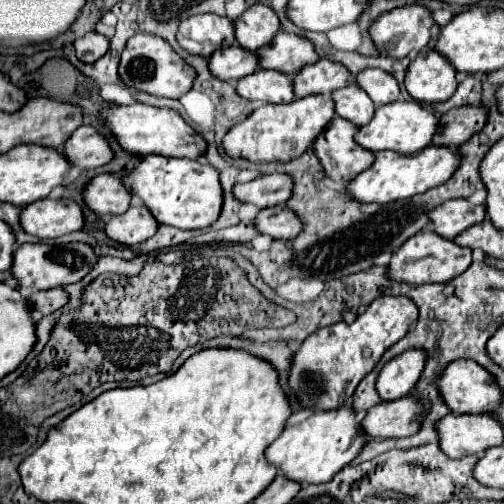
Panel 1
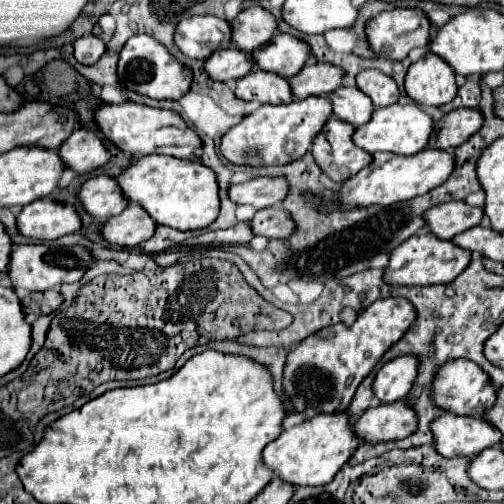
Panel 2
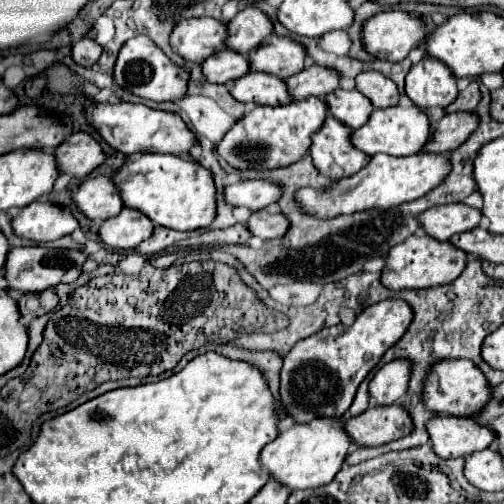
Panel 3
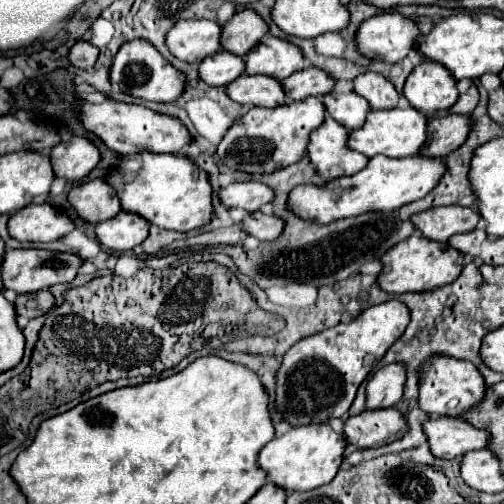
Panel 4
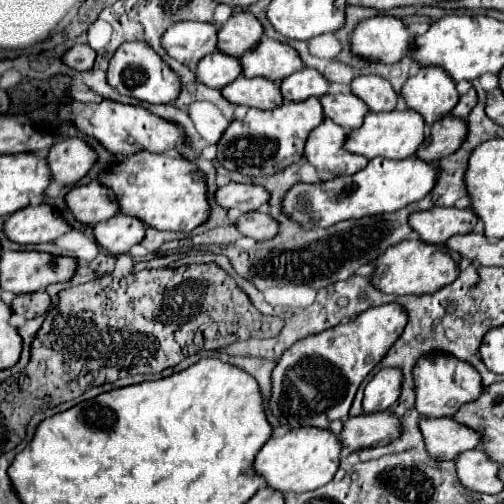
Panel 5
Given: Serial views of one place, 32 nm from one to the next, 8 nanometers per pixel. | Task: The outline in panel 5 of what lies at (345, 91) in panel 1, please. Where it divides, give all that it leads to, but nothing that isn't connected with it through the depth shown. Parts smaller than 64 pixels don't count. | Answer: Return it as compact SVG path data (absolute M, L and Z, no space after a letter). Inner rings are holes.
M352 92L348 94L324 94L320 96L320 104L324 110L324 118L330 118L338 126L342 126L346 132L358 128L364 122L364 116L368 112L366 104L358 100Z

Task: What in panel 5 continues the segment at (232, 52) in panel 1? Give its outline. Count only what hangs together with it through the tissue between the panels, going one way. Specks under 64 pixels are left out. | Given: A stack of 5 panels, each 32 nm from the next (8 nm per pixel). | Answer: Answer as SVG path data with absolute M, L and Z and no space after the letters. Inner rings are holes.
M212 52L204 56L204 60L200 60L196 68L196 80L216 90L222 90L224 86L234 82L240 74L242 74L240 60L226 56L222 52Z

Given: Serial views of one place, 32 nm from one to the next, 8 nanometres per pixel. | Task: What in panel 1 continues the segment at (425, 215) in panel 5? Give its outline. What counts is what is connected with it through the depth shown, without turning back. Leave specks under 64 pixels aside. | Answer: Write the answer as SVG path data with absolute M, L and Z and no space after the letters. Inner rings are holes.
M448 200L440 204L440 208L434 208L430 214L430 222L434 224L434 232L438 232L442 238L454 240L460 232L466 228L480 224L484 220L486 212L484 206L474 206L468 200Z

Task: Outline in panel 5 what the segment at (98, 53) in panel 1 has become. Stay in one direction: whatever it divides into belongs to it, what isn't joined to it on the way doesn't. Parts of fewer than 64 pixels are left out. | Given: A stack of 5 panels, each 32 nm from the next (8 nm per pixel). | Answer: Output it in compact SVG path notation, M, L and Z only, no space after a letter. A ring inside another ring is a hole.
M74 44L74 46L62 56L62 62L80 72L80 70L92 68L94 58L96 58L96 52L94 52L88 44Z

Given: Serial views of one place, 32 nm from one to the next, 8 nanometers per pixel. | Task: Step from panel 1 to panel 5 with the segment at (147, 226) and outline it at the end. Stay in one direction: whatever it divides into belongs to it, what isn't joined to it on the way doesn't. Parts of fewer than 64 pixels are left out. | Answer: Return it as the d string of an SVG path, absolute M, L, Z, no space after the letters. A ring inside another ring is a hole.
M116 214L110 220L98 222L94 226L96 242L112 256L130 252L130 248L144 238L144 232L146 232L146 226L140 220L122 216L122 214Z

